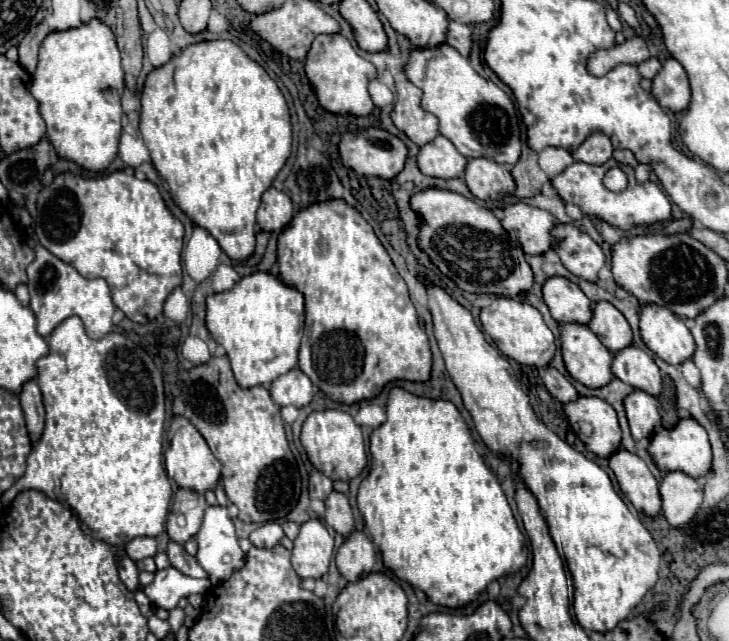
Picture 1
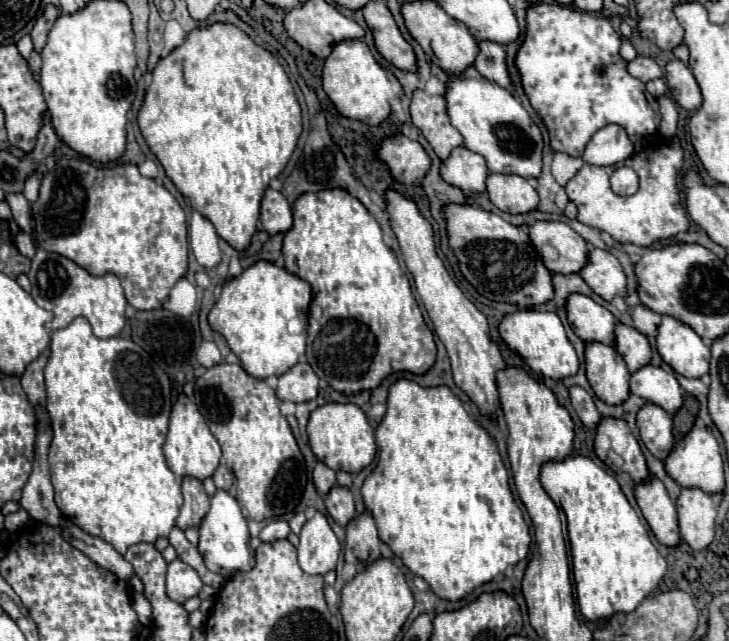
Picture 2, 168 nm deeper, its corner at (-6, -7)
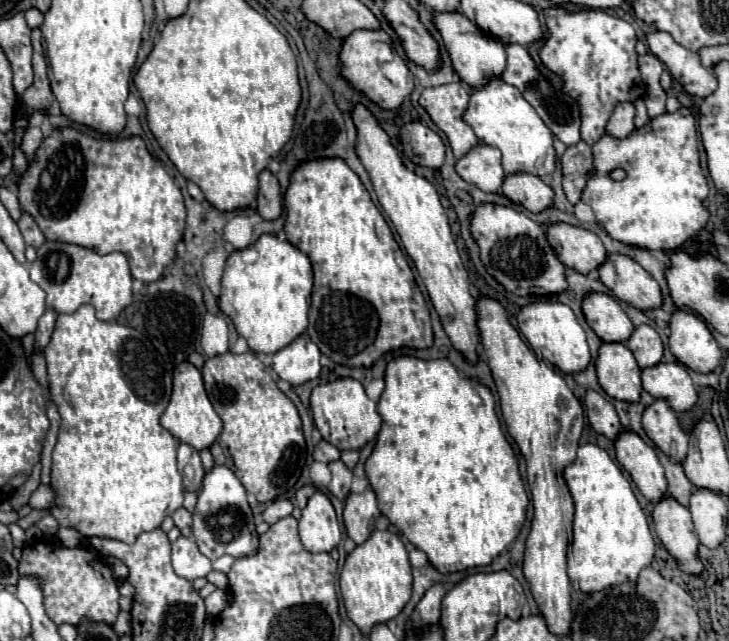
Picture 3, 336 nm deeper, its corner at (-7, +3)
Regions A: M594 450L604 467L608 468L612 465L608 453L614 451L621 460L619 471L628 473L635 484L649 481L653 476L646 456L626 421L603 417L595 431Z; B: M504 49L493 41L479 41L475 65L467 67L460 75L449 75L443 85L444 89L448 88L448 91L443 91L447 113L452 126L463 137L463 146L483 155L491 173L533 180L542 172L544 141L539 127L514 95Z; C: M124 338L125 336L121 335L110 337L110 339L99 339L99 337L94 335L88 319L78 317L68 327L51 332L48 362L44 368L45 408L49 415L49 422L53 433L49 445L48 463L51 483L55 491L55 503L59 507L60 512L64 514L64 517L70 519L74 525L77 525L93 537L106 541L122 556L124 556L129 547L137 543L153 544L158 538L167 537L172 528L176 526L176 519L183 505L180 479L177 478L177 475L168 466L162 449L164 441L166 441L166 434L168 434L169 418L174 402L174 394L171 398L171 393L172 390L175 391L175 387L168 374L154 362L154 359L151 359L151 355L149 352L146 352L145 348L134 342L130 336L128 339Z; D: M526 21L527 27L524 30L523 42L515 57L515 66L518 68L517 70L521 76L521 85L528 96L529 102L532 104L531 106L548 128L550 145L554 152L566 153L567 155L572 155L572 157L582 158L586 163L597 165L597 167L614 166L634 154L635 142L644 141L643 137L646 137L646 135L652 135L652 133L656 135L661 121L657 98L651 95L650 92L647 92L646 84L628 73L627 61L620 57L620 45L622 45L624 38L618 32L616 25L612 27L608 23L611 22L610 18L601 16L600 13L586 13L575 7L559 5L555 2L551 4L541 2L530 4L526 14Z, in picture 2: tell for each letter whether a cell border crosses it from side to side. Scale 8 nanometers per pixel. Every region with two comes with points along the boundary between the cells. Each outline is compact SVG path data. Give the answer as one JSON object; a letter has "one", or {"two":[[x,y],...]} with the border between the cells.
{"A":"one","B":{"two":[[472,66],[486,78],[496,82],[513,94]]},"C":"one","D":{"two":[[634,142],[620,125],[616,123],[606,124],[589,139],[581,157]]}}

